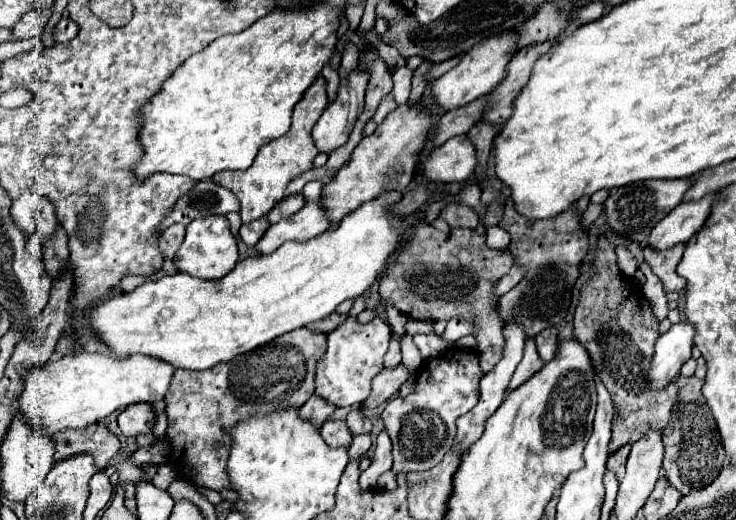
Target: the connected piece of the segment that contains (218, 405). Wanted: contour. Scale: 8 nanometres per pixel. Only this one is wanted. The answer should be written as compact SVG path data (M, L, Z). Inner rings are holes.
M300 327L296 331L290 331L288 335L280 335L280 339L274 339L272 343L266 343L264 347L256 347L256 351L240 355L240 359L232 359L232 363L220 363L208 371L184 371L176 369L166 399L166 415L168 415L168 431L166 439L170 443L172 461L182 463L182 467L176 467L182 475L190 477L194 485L208 487L208 489L224 489L230 487L228 473L226 473L226 461L230 451L230 429L240 421L248 419L252 415L268 415L274 409L296 405L300 407L304 401L310 399L314 393L314 375L316 375L316 363L326 353L327 335L312 333L306 327ZM294 347L302 353L302 357L294 357Z

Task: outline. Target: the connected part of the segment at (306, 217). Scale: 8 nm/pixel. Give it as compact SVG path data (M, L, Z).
M320 201L306 203L298 213L294 213L294 217L270 225L264 237L256 243L256 251L268 255L286 241L308 241L324 233L324 227L328 227L328 223L324 223L324 215L320 215Z

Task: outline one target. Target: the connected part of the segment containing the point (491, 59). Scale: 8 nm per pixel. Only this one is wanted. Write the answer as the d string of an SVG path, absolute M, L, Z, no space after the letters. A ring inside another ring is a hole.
M504 33L504 35L492 37L484 43L478 43L476 47L472 47L472 51L468 51L454 69L450 69L448 73L444 73L440 79L434 81L432 95L434 95L436 103L444 111L452 111L456 107L464 107L464 105L488 95L496 87L496 83L500 83L500 79L504 77L506 65L510 61L510 57L514 55L514 43L516 43L516 37L512 33Z

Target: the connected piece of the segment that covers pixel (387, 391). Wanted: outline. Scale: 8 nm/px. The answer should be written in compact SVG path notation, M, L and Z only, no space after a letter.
M398 365L396 369L382 369L374 381L372 381L372 393L370 397L364 401L366 407L378 407L380 403L388 401L392 395L398 393L400 385L408 379L410 371L404 365Z

